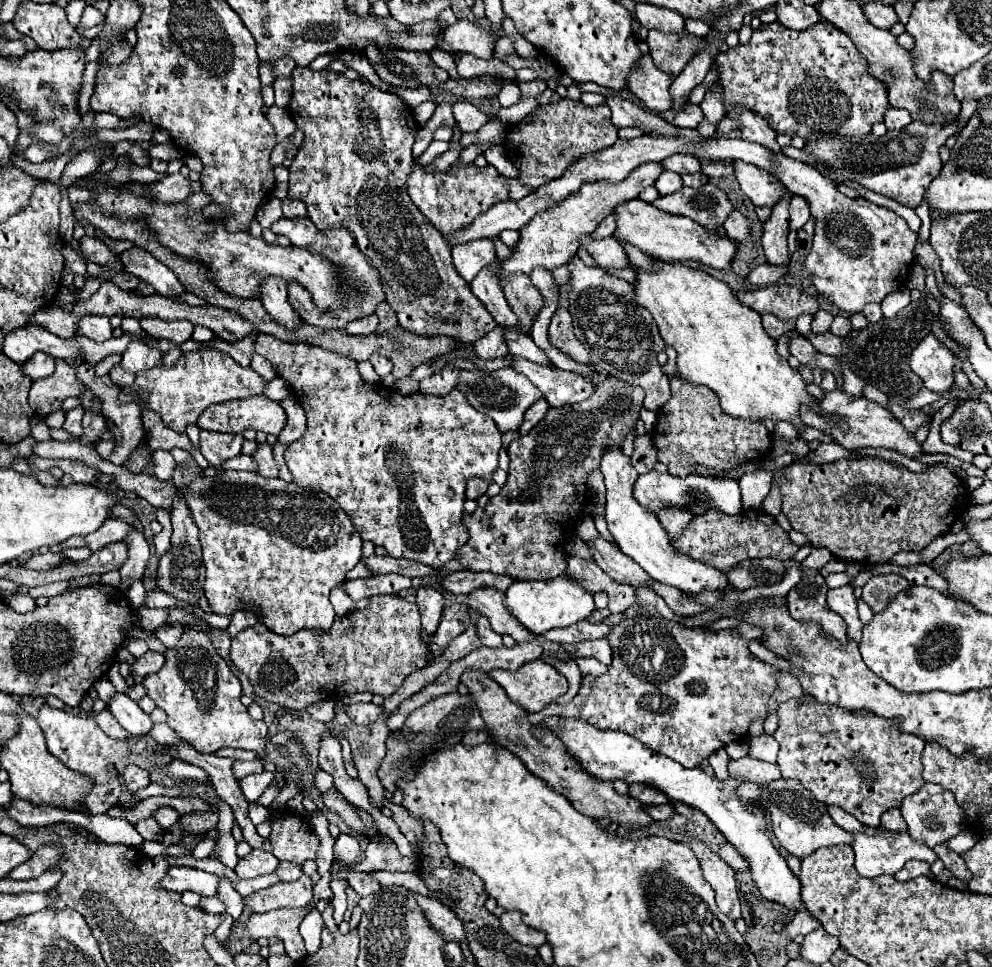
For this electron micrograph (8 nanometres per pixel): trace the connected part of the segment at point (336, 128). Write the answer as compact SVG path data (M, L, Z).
M296 66L292 78L294 92L288 112L296 126L304 130L304 142L290 164L288 198L296 198L306 204L308 218L318 230L344 226L354 234L358 248L368 256L372 266L378 268L386 302L394 308L404 330L418 336L450 336L464 344L474 344L478 338L494 330L498 326L496 320L456 272L450 258L450 244L408 196L406 180L414 166L412 144L418 132L412 110L396 94L382 92L360 80L348 80L336 72L314 72L310 68Z

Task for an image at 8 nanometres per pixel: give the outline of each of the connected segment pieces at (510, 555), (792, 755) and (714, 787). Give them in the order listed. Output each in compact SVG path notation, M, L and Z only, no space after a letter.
M608 376L604 382L596 384L596 394L592 398L580 404L550 408L526 436L512 440L512 444L508 446L508 480L502 486L500 494L490 498L484 508L476 508L470 516L464 514L462 522L468 528L468 540L456 552L456 560L462 564L462 568L474 572L488 570L494 574L506 574L516 580L544 580L564 574L568 566L566 542L574 538L574 528L584 516L580 514L580 510L588 504L588 474L600 468L602 454L608 448L622 446L624 438L634 430L638 414L642 410L642 400L644 390Z
M812 696L792 698L778 708L780 724L774 738L780 744L778 766L784 778L802 782L820 802L840 806L842 810L856 816L864 826L880 826L880 816L888 808L898 808L902 798L914 794L922 784L922 762L920 754L924 740L914 734L900 732L900 718L882 718L864 710L850 712L840 706L828 706L816 702Z
M548 716L544 724L566 744L568 752L578 758L582 768L586 768L588 774L592 774L598 780L616 780L622 778L628 784L640 782L640 784L650 784L662 790L670 800L680 800L688 806L694 806L702 810L714 826L726 836L726 840L738 848L738 852L748 858L750 862L750 874L760 890L760 894L768 900L780 902L788 908L794 910L804 910L804 902L800 898L800 882L798 878L790 872L786 860L778 854L774 848L772 840L768 838L768 828L766 828L766 818L764 812L752 804L744 804L736 788L740 786L742 780L736 776L728 776L728 780L720 782L716 776L704 774L704 770L698 768L684 768L678 762L672 762L670 758L664 758L662 754L652 754L646 746L640 746L636 738L624 734L624 732L614 732L614 730L596 730L588 726L588 722L578 720L578 718L560 718L560 716Z

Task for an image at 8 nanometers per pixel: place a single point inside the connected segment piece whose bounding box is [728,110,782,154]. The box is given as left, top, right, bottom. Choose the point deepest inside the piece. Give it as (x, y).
(753, 129)

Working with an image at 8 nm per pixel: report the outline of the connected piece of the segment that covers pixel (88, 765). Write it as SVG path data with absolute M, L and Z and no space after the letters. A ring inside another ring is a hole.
M44 704L38 710L36 716L38 726L42 728L44 736L46 736L46 744L48 750L70 770L90 778L94 784L90 788L90 792L82 798L82 806L90 812L90 814L106 814L108 808L118 804L122 786L120 786L120 778L112 772L120 770L124 760L130 756L130 744L126 740L112 740L106 734L102 734L102 730L96 726L96 722L92 722L90 714L68 714L64 710L52 708L48 704Z

